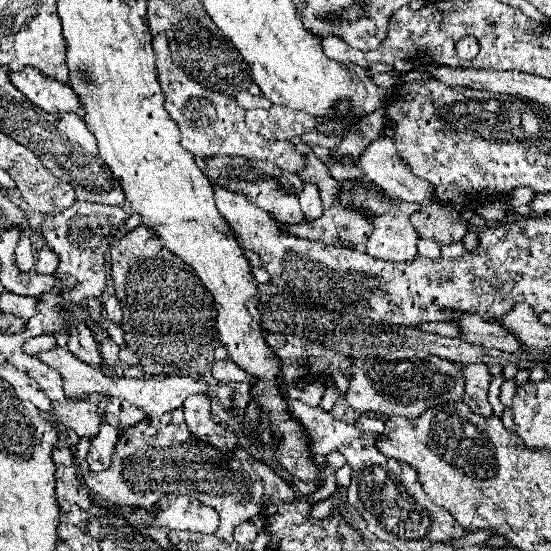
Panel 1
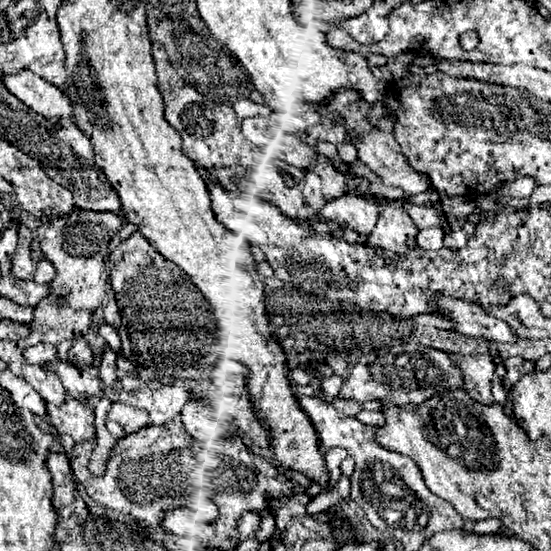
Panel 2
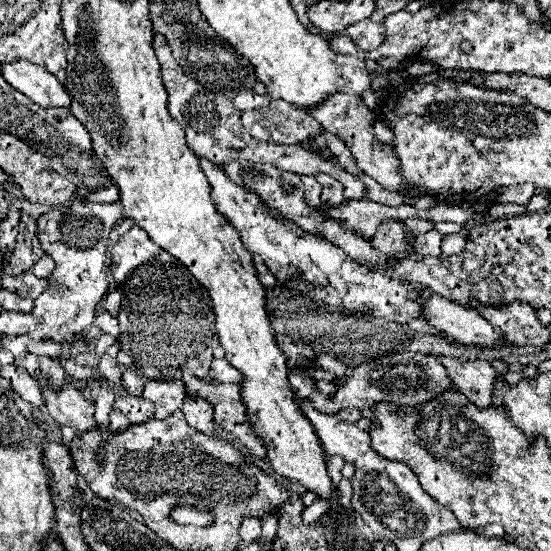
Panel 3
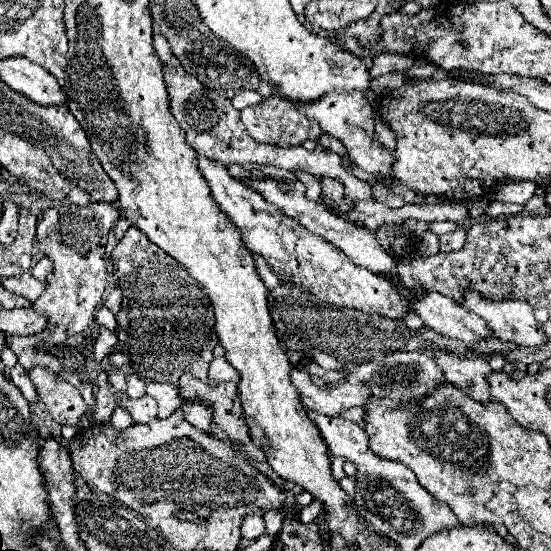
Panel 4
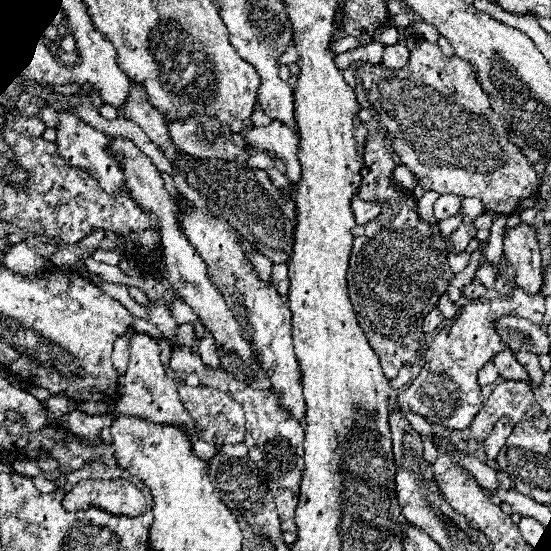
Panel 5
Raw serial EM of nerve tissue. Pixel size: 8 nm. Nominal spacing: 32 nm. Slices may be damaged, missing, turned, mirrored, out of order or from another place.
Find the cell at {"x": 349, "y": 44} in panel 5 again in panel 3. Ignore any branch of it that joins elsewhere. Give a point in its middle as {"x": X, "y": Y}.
{"x": 311, "y": 514}

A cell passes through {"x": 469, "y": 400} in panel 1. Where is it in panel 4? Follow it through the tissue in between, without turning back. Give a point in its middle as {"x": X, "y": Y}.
{"x": 471, "y": 374}

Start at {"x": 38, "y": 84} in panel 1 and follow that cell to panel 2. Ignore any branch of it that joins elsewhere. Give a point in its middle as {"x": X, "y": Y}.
{"x": 47, "y": 100}

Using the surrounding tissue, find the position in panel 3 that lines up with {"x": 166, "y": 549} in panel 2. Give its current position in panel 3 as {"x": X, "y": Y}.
{"x": 167, "y": 542}

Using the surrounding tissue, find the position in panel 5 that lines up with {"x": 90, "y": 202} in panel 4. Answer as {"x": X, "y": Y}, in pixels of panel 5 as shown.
{"x": 416, "y": 417}

